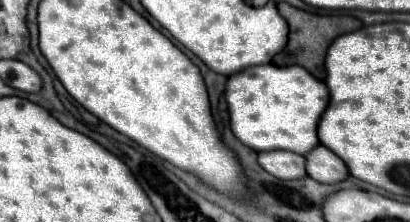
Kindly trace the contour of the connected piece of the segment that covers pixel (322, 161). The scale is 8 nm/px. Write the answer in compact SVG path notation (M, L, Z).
M315 146L305 156L305 170L311 178L323 184L335 184L349 176L345 162L325 146Z

